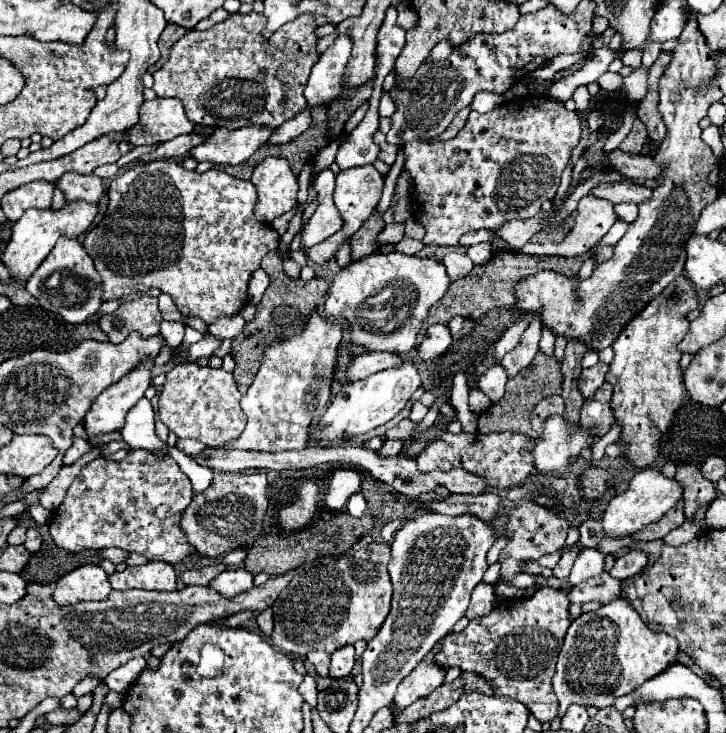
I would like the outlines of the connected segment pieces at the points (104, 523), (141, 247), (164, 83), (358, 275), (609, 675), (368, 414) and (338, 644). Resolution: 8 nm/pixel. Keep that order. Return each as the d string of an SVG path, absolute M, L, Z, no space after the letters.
M132 450L128 458L114 462L106 458L96 458L88 462L80 476L74 478L72 486L66 492L64 504L52 512L50 520L50 536L56 546L70 552L82 550L102 550L102 548L122 548L126 552L138 552L148 560L162 560L168 564L182 564L190 554L194 554L194 546L188 544L184 532L180 530L180 510L190 504L192 484L172 456L158 458L148 450Z
M156 160L156 162L148 162L148 164L138 162L134 168L126 170L122 176L116 176L110 184L110 190L108 190L108 210L106 210L102 222L94 230L90 230L86 240L84 240L84 246L86 246L88 254L94 258L96 270L102 276L102 284L104 284L102 300L120 300L126 294L134 294L134 292L142 292L142 290L150 290L150 288L160 288L164 294L172 296L176 308L180 310L180 314L184 318L196 316L196 318L202 318L206 324L212 324L222 316L238 314L248 304L248 280L250 280L252 272L260 268L262 258L270 250L274 250L278 246L278 240L280 240L280 234L272 226L266 226L254 218L256 200L258 200L258 196L256 196L254 184L250 180L240 180L240 178L230 176L226 172L220 172L220 170L208 170L208 172L196 174L196 172L184 170L178 162L170 162L170 160Z
M250 12L250 14L230 14L224 22L218 22L214 24L212 28L208 30L188 30L186 36L182 36L178 42L174 42L174 46L170 48L170 58L164 62L164 66L160 70L156 70L152 76L154 76L154 86L152 90L162 96L162 98L178 98L182 100L184 104L184 110L186 110L186 116L196 122L196 124L202 124L202 126L222 126L222 128L242 128L242 126L250 126L250 124L258 124L258 126L270 126L270 128L278 128L282 122L294 118L294 114L300 114L308 104L306 104L306 98L304 98L304 86L306 86L306 80L310 76L310 68L318 62L318 52L316 52L316 44L318 44L318 24L316 24L316 18L312 14L304 14L304 16L298 16L296 20L284 24L270 40L268 38L262 38L262 30L264 30L264 20L266 16L264 14L256 14L256 12Z
M396 250L389 254L376 253L370 258L362 258L362 262L352 262L334 276L324 304L324 312L326 316L344 320L350 326L352 344L362 346L366 352L406 354L416 346L418 330L422 328L422 322L428 316L430 306L444 296L448 286L450 286L450 278L442 262L436 262L432 258L408 256Z
M616 598L614 602L600 606L596 612L578 616L568 628L552 678L560 702L558 716L562 716L570 704L596 708L610 706L616 696L624 696L648 678L660 674L676 660L676 654L676 640L666 632L650 630L626 598Z
M404 358L402 366L376 372L364 380L348 382L332 398L326 414L318 424L318 430L314 430L310 436L316 440L344 440L346 434L362 434L376 426L382 426L406 406L406 402L420 388L420 384L422 384L420 374L416 370L414 360L410 358Z
M370 542L362 550L334 558L332 564L294 576L272 606L274 632L270 634L270 644L284 654L306 656L310 650L332 654L356 640L370 642L390 612L392 582L388 562L390 544Z

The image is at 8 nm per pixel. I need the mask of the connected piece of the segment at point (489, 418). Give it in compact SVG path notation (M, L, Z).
M538 352L534 362L528 368L520 370L518 376L508 380L504 396L494 406L490 406L486 412L482 412L482 416L478 418L478 430L482 434L510 430L510 432L522 432L522 434L530 436L532 434L530 414L532 414L534 406L550 394L560 394L562 392L562 382L564 382L564 374L560 370L560 360L556 356L546 356L546 354Z

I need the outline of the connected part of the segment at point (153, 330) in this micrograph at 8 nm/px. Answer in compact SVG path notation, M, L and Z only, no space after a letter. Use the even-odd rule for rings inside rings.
M142 296L130 302L120 304L120 308L114 314L102 316L98 326L108 334L110 342L122 342L130 332L140 332L142 338L156 336L160 332L160 310L158 310L158 298Z

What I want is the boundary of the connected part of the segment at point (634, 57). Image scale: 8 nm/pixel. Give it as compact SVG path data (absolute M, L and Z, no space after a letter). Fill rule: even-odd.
M642 49L628 50L623 53L621 60L625 66L636 69L641 66L642 53Z

